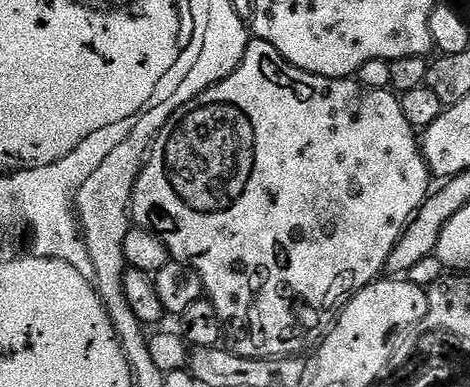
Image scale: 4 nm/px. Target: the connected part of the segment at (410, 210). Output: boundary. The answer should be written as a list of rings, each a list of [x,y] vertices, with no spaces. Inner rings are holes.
[[[251,38],[250,44],[246,47],[244,57],[240,61],[240,65],[229,77],[218,80],[207,91],[200,93],[180,109],[176,109],[176,113],[172,113],[170,120],[159,129],[148,152],[148,158],[142,164],[142,171],[139,173],[138,180],[134,186],[134,192],[130,198],[130,214],[137,226],[150,228],[151,231],[155,231],[160,237],[160,241],[164,241],[164,245],[170,251],[170,258],[173,262],[187,263],[192,270],[200,273],[200,281],[202,282],[205,298],[212,301],[212,305],[220,317],[224,339],[228,344],[229,350],[235,351],[240,357],[285,359],[287,357],[301,356],[303,354],[301,351],[308,350],[310,346],[311,350],[325,336],[326,332],[333,327],[334,320],[338,317],[338,312],[346,305],[346,300],[351,295],[360,293],[360,289],[364,289],[369,283],[375,282],[385,272],[386,262],[392,253],[392,249],[398,243],[398,238],[402,236],[402,232],[406,230],[406,226],[409,225],[416,212],[422,208],[422,202],[426,199],[427,195],[431,194],[432,186],[430,187],[430,183],[432,184],[432,176],[422,156],[422,144],[419,136],[416,134],[415,128],[411,127],[408,117],[404,117],[402,100],[393,90],[373,91],[362,86],[361,83],[355,81],[353,78],[329,79],[328,77],[313,75],[304,69],[296,69],[296,65],[292,65],[287,61],[275,47],[268,45],[268,41]]]

